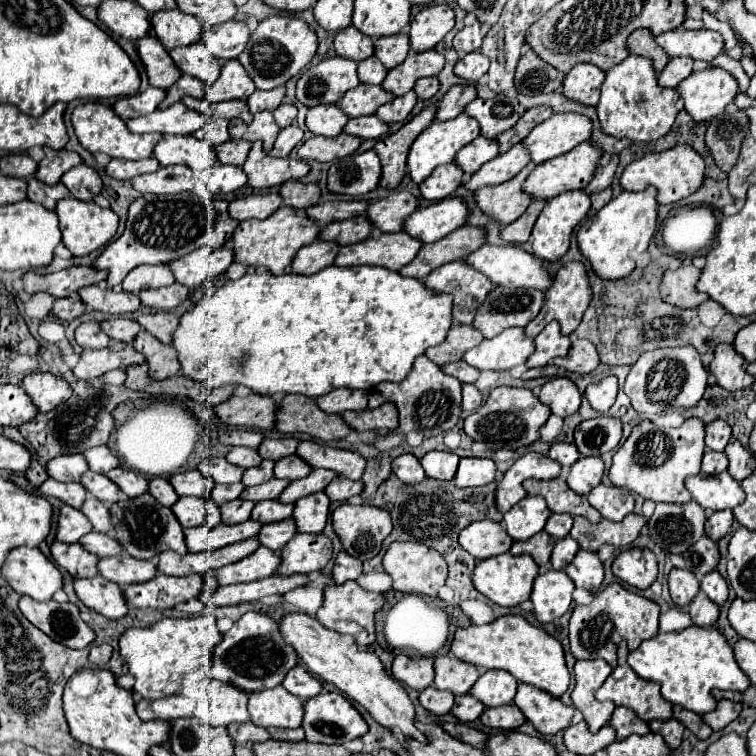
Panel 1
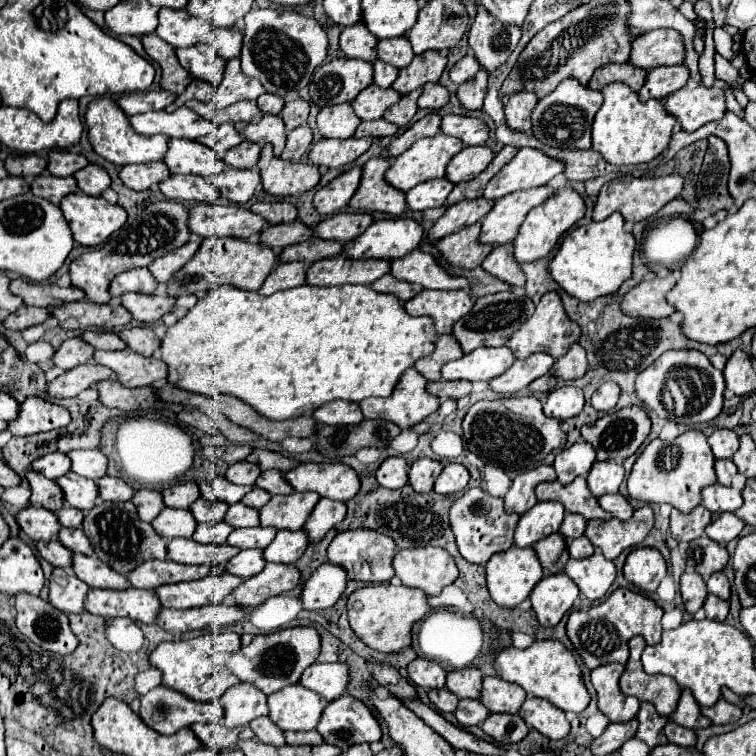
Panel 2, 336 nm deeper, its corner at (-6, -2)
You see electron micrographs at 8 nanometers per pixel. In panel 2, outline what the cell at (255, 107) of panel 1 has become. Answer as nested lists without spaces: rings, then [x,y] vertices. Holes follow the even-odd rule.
[[[264,92],[262,96],[258,96],[256,102],[258,102],[258,108],[262,112],[270,112],[270,114],[278,114],[282,110],[282,106],[284,106],[284,100],[280,96],[276,96],[276,94],[270,94],[270,92]]]

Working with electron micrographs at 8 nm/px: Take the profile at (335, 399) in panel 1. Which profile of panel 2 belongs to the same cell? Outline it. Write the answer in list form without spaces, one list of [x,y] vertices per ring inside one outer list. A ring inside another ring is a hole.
[[[334,400],[316,408],[314,418],[320,424],[360,424],[364,420],[364,414],[356,402]]]

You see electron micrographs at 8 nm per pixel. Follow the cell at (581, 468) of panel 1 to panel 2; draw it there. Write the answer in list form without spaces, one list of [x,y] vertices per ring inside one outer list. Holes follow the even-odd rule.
[[[594,462],[588,474],[588,490],[600,498],[602,494],[618,492],[624,478],[624,468],[620,462]]]

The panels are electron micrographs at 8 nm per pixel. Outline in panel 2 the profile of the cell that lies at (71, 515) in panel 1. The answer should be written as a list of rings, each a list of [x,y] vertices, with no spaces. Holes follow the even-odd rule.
[[[28,506],[18,512],[16,522],[22,526],[22,530],[32,540],[54,540],[60,532],[60,522],[54,512],[40,508],[40,506]]]

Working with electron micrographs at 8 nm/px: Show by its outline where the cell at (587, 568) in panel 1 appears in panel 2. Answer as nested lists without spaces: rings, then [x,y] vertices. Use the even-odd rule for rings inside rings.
[[[594,552],[590,558],[584,560],[570,558],[566,562],[564,572],[576,582],[580,592],[592,602],[602,600],[616,578],[614,562],[600,556],[600,552]]]

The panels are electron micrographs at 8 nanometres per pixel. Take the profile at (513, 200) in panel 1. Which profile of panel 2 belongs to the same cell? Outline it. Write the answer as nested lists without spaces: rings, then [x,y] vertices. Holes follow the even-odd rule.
[[[476,222],[468,228],[462,228],[456,234],[444,236],[436,242],[436,248],[442,252],[444,258],[448,258],[450,264],[474,268],[482,264],[482,260],[492,252],[492,244],[480,242],[480,226],[482,222]]]

